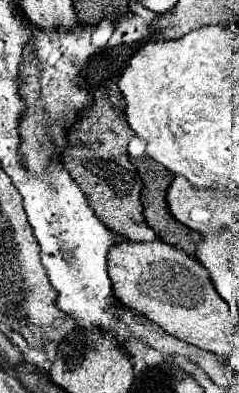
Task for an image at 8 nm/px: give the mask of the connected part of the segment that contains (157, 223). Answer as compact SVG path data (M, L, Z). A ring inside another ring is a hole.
M138 157L138 159L132 159L132 163L136 165L136 169L138 169L140 177L142 177L142 183L144 183L144 187L142 187L142 205L144 205L146 223L158 233L158 237L160 237L162 241L166 241L168 245L178 247L178 249L182 249L182 251L186 251L188 255L194 257L196 245L198 245L196 241L200 241L202 235L200 235L198 231L192 231L192 229L184 227L182 223L178 223L178 221L172 217L172 213L168 211L168 203L166 203L166 191L168 191L170 183L172 183L174 175L168 173L164 167L160 167L160 163L156 163L156 161L150 159L150 157Z

